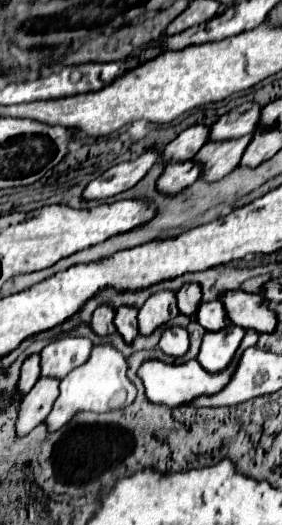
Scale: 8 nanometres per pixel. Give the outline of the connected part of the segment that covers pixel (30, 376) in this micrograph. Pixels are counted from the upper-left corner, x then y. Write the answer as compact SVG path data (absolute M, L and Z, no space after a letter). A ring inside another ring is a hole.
M28 355L24 365L22 365L22 373L20 373L20 381L18 381L18 393L26 395L32 385L40 379L40 355Z

